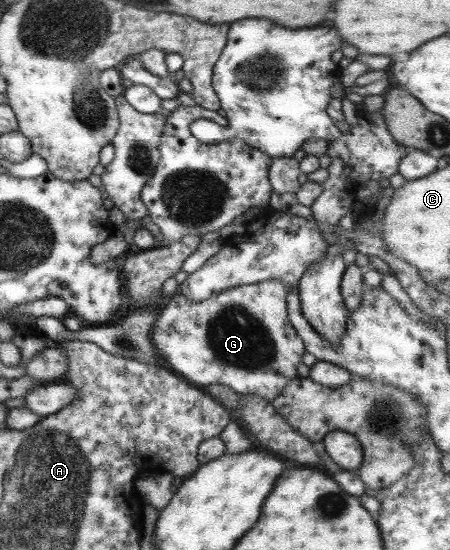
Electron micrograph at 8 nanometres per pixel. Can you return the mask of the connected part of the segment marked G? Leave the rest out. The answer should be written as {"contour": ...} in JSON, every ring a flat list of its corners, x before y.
{"contour":[[263,280,257,284,223,289,201,301,191,301,177,290,159,308,156,322,149,332,151,343,170,371,194,386,221,384,237,394,255,394,271,402,289,381,298,376,297,364,301,364,305,352,301,338,287,319,288,290,288,286,279,280]]}

